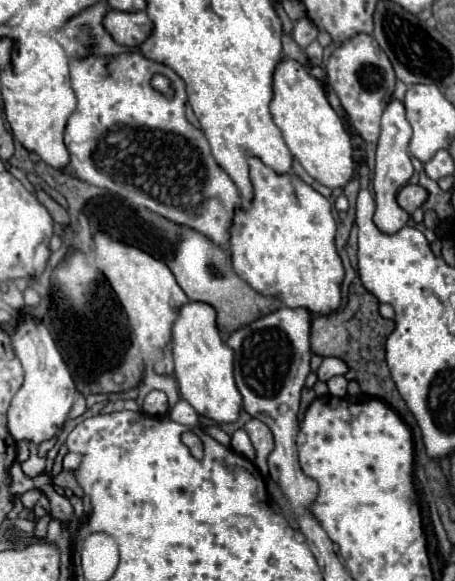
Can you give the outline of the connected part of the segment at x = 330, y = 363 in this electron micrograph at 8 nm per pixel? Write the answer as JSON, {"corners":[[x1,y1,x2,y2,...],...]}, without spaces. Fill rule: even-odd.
{"corners":[[326,357,318,369,318,379,328,381,334,375,346,373,346,361,338,361,338,357]]}

